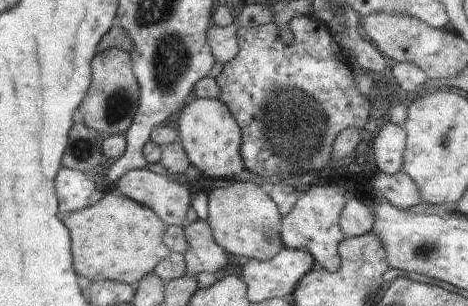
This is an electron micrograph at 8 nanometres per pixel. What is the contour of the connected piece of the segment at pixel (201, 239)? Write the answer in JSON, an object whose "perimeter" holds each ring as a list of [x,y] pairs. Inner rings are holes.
{"perimeter":[[[199,219],[189,224],[185,231],[191,244],[189,253],[186,253],[188,275],[215,273],[227,265],[229,257],[226,251],[215,243],[214,231],[210,222]]]}

